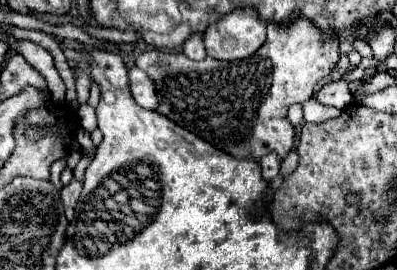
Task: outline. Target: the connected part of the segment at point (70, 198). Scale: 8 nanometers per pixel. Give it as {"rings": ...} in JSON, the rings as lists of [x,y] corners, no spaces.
{"rings":[[[72,179],[72,183],[66,185],[66,187],[60,191],[68,219],[74,217],[74,205],[76,205],[76,201],[78,201],[78,197],[80,197],[80,191],[82,191],[82,183],[78,183],[76,179]]]}

